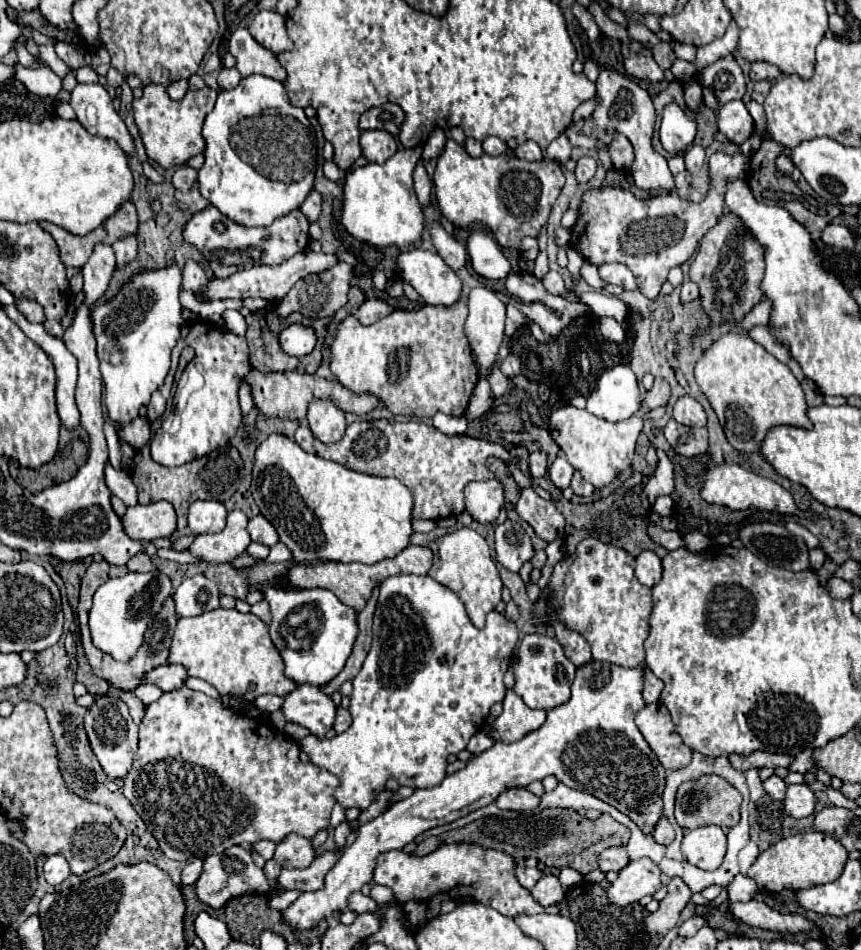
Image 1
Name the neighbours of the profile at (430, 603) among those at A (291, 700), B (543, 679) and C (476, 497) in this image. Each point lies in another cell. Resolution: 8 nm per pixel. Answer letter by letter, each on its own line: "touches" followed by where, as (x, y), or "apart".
A: touches (316, 735)
B: touches (514, 652)
C: apart

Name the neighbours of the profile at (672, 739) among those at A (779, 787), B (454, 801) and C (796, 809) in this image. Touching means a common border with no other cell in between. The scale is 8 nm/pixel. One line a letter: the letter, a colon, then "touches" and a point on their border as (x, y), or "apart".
A: apart
B: touches (646, 740)
C: apart

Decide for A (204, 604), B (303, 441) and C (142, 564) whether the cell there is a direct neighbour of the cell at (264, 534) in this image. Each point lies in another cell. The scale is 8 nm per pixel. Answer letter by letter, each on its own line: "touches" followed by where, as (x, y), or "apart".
A: apart
B: apart
C: apart

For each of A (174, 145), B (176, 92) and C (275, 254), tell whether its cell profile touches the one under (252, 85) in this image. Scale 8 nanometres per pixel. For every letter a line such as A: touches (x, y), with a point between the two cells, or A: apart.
A: touches (203, 123)
B: apart
C: touches (249, 226)

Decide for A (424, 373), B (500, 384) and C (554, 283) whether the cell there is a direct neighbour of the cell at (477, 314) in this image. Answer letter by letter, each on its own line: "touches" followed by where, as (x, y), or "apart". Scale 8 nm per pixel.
A: touches (467, 340)
B: touches (490, 369)
C: apart

